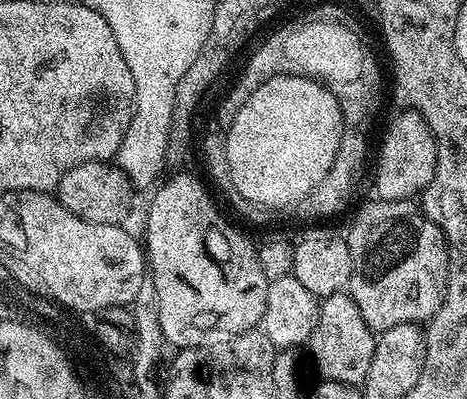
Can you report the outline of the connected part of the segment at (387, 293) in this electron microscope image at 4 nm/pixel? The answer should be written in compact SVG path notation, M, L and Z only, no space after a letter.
M429 219L427 223L422 223L422 243L418 243L418 255L414 255L406 267L398 267L390 279L382 279L382 283L374 283L374 287L366 287L366 283L358 279L358 283L350 283L348 293L356 301L370 330L375 333L405 323L422 325L440 309L446 295L446 273L449 269L450 252L446 246L446 236Z

